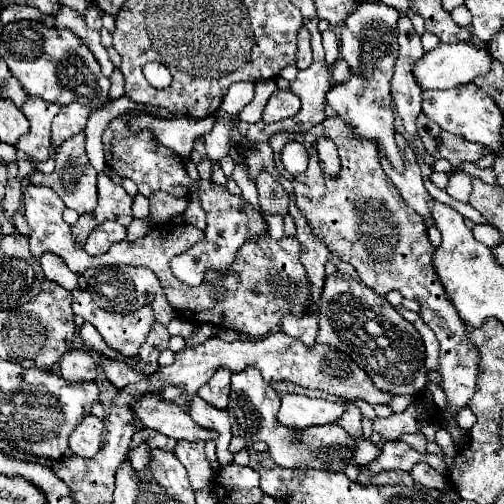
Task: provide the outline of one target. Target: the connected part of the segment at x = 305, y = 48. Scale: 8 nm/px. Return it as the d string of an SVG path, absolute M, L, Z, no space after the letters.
M302 26L300 32L298 32L298 60L296 60L296 66L298 70L304 70L312 64L312 50L310 50L310 34L308 34L308 28Z

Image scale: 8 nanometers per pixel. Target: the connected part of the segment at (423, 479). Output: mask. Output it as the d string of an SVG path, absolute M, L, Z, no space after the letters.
M416 464L410 474L424 488L430 488L430 490L444 490L446 488L444 476L438 474L434 468L428 468L428 464Z

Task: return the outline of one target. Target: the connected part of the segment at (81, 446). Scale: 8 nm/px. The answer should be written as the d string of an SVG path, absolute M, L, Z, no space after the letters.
M88 414L70 434L70 450L76 456L92 458L100 450L102 442L102 420Z

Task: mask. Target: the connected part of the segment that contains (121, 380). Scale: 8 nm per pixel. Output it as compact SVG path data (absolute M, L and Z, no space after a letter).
M100 356L100 362L102 362L102 368L108 376L108 380L116 386L116 388L124 388L128 384L134 384L134 382L140 382L140 380L148 380L146 374L142 372L136 372L130 364L126 362L118 362L118 360L110 360L110 358L104 358Z

